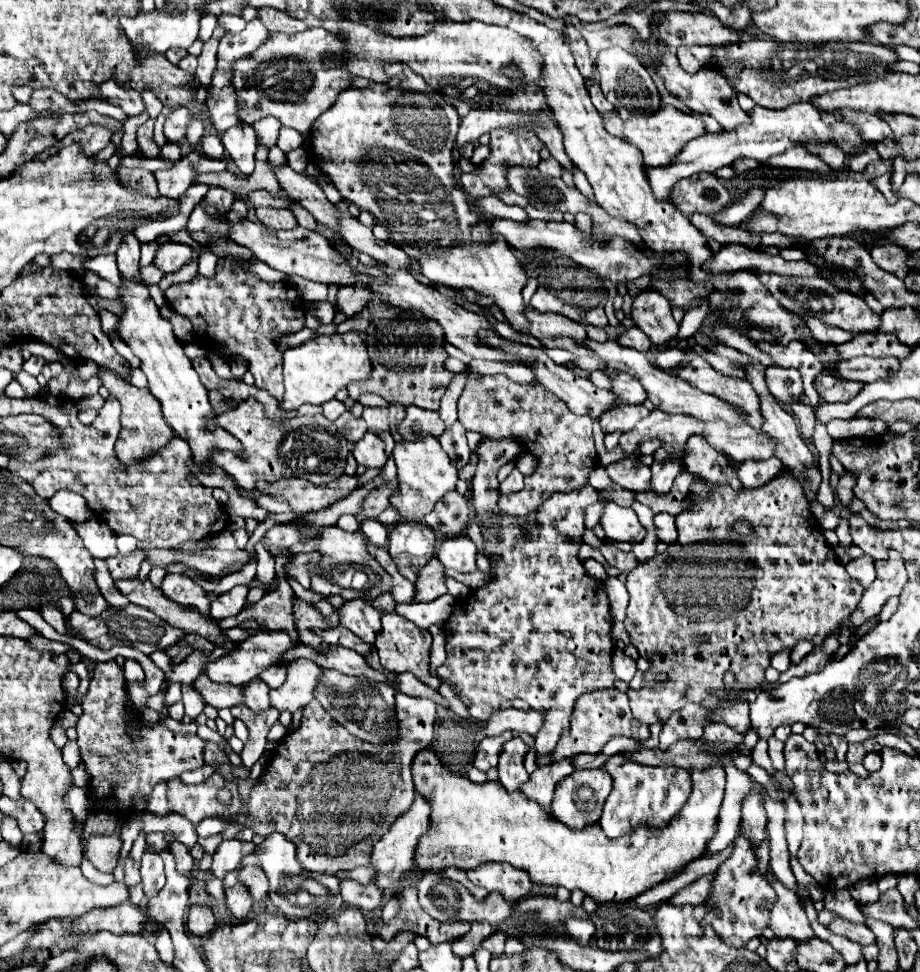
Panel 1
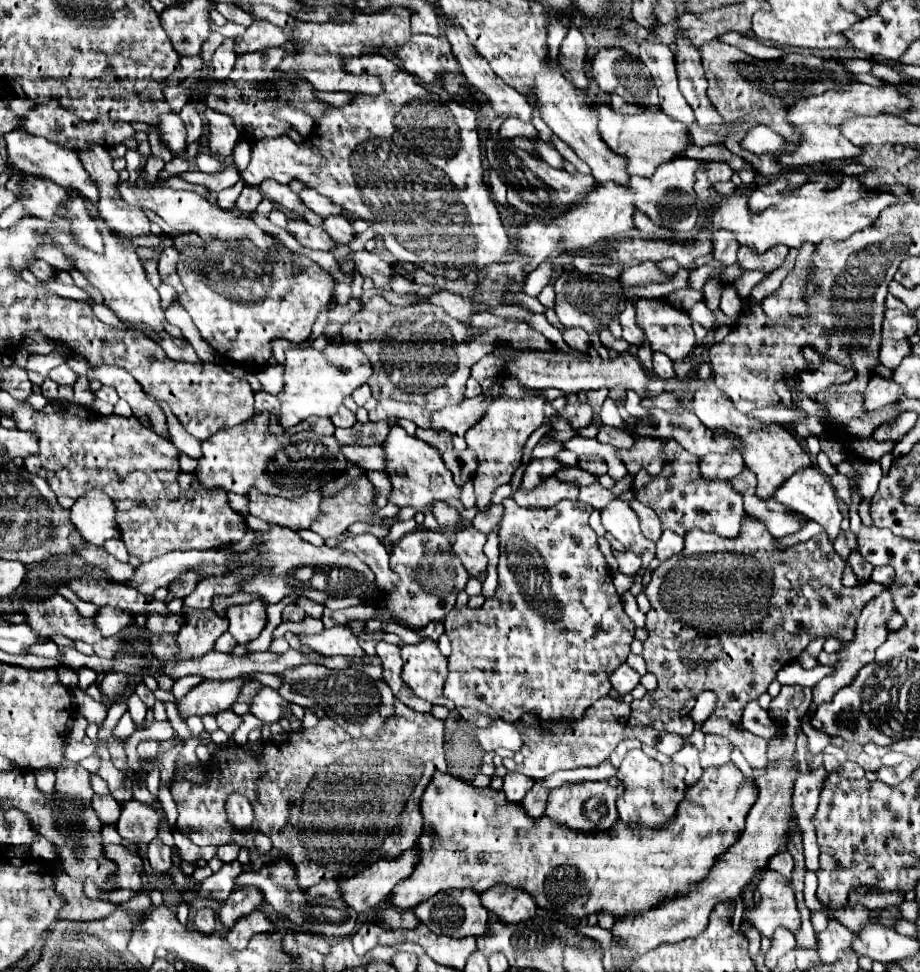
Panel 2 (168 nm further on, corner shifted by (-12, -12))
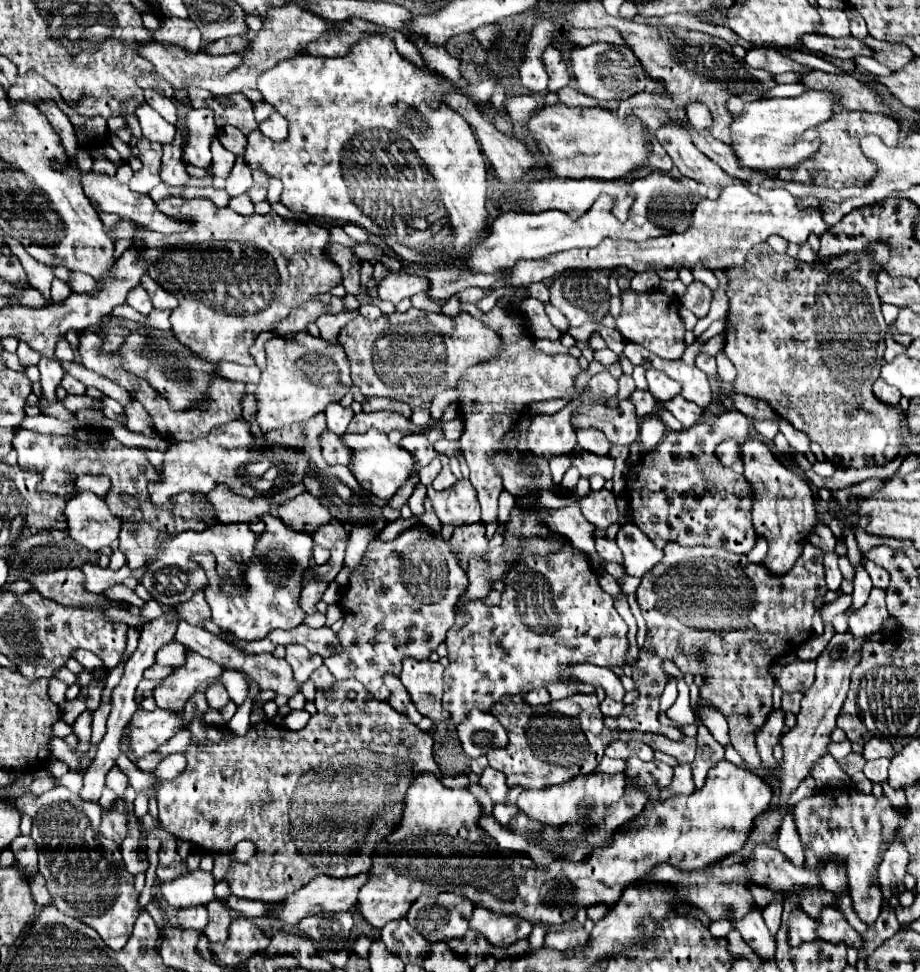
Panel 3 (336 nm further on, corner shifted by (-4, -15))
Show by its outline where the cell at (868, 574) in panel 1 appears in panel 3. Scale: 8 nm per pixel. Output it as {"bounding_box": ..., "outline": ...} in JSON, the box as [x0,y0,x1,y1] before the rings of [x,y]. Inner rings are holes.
{"bounding_box":[866,561,888,589],"outline":[[[868,561],[866,563],[866,571],[868,571],[874,587],[880,587],[880,589],[886,589],[888,587],[888,571],[884,571],[884,567],[874,565],[872,561]]]}

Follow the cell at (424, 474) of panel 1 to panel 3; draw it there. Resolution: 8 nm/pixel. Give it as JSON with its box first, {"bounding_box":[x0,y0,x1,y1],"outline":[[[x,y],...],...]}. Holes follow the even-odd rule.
{"bounding_box":[342,429,416,499],"outline":[[[370,429],[368,433],[360,433],[360,435],[346,431],[342,435],[342,441],[352,451],[352,463],[350,463],[352,475],[366,491],[370,491],[380,499],[392,497],[406,483],[406,479],[410,477],[410,469],[416,463],[416,459],[408,451],[392,445],[388,437],[376,429]]]}

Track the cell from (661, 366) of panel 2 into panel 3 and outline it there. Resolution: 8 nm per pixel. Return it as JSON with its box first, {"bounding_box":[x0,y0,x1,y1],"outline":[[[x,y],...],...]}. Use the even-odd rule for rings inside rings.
{"bounding_box":[646,369,682,403],"outline":[[[648,369],[646,371],[646,379],[648,379],[648,385],[650,385],[652,395],[660,403],[666,403],[666,401],[670,401],[670,399],[674,399],[676,395],[682,393],[682,385],[676,383],[674,379],[670,379],[668,375],[664,375],[658,369]]]}

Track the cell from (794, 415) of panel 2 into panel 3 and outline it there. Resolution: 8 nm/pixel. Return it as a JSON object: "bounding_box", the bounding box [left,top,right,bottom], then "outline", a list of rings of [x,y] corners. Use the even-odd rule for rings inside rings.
{"bounding_box":[626,409,756,555],"outline":[[[730,409],[712,425],[696,423],[680,433],[664,435],[654,451],[630,467],[626,497],[632,521],[650,541],[656,543],[656,547],[662,549],[668,541],[676,541],[686,547],[703,545],[745,555],[754,547],[756,535],[750,515],[753,489],[748,487],[744,475],[728,471],[728,467],[716,459],[716,447],[720,441],[744,437],[750,433],[750,427],[748,417]],[[664,521],[670,523],[666,525]]]}

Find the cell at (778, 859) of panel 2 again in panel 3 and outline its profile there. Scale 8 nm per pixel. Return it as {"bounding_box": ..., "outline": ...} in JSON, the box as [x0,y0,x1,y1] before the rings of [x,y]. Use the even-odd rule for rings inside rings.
{"bounding_box":[762,891,783,936],"outline":[[[778,891],[774,894],[774,901],[763,910],[762,916],[763,919],[768,926],[769,930],[776,936],[780,924],[781,924],[781,917],[783,912],[783,899],[782,899],[782,892]]]}

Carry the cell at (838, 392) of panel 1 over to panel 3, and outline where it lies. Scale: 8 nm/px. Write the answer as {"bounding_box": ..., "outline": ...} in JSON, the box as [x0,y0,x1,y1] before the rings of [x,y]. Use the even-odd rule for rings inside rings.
{"bounding_box":[874,379,902,407],"outline":[[[878,379],[874,383],[874,393],[880,401],[884,401],[886,405],[892,405],[892,407],[898,407],[902,395],[900,391],[896,391],[896,387],[890,387],[888,383],[884,383],[884,379]]]}

